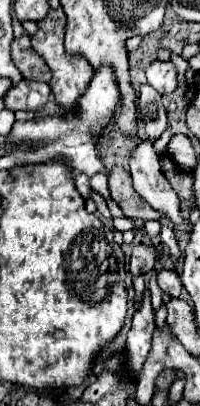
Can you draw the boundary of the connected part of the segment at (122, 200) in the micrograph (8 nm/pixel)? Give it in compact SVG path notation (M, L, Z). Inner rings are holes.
M113 166L109 172L109 192L123 214L133 220L161 220L163 214L153 210L131 186L131 176L123 166Z

